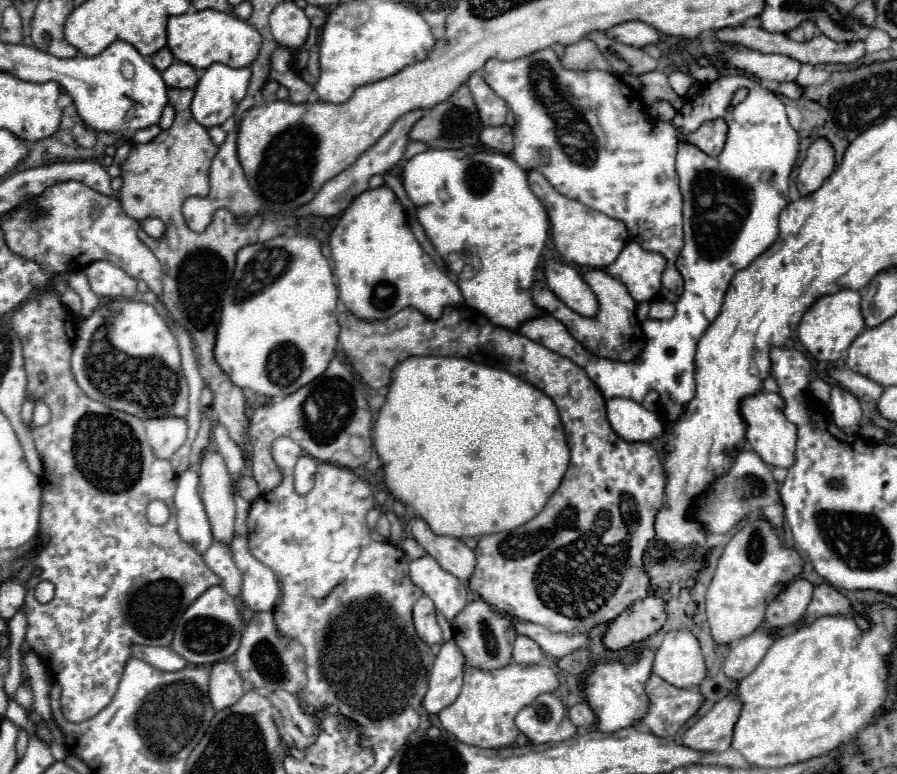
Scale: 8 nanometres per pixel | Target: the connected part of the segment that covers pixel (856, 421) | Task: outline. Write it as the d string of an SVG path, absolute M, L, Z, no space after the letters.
M831 386L831 402L827 404L833 422L845 432L845 434L857 434L861 426L861 404L859 400L847 392L841 386Z

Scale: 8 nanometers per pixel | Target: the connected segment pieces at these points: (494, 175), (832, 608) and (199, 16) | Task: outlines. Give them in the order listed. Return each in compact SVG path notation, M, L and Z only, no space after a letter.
M429 148L405 164L403 186L417 208L417 220L441 258L447 258L451 252L461 252L465 244L469 244L466 248L477 250L483 264L481 270L473 278L457 282L467 306L485 314L491 324L509 330L517 330L517 324L543 314L533 304L531 286L535 282L535 270L549 238L549 218L541 200L537 200L529 188L527 172L521 170L511 156L499 152L479 152L467 156L459 150Z
M821 584L821 586L815 586L815 592L813 592L813 600L805 612L805 618L803 618L803 624L813 624L817 618L823 618L823 616L847 616L847 614L853 614L857 626L861 630L869 630L869 622L861 616L861 614L855 614L853 608L851 608L851 600L845 598L837 588L833 588L831 584Z
M201 10L181 16L171 16L167 24L167 46L179 62L185 62L197 70L205 70L215 62L231 68L249 66L261 48L261 34L245 20L217 10Z

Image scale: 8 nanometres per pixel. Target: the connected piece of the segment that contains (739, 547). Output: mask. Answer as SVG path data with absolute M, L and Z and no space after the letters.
M759 516L747 520L747 526L739 530L725 546L719 558L715 576L707 590L707 622L711 636L717 644L729 646L731 642L749 636L763 624L767 602L781 592L781 588L799 576L803 568L801 554L781 546L777 532Z

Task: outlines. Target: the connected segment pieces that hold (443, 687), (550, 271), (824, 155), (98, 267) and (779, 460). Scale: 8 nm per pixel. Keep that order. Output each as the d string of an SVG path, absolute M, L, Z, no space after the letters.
M455 640L445 642L435 658L429 676L429 690L423 700L425 710L429 714L441 712L459 696L463 682L463 666L465 666L465 656L461 654Z
M555 260L545 262L545 278L549 290L555 292L573 312L593 318L599 312L599 302L593 290L583 282L583 278L567 264L559 264Z
M817 138L807 150L807 158L799 168L797 188L801 196L815 192L835 170L835 150L827 138Z
M97 260L91 262L89 266L83 268L83 272L89 278L91 290L97 296L133 296L135 290L135 278L131 278L127 272L123 272L121 268L109 264L107 260Z
M759 392L755 396L749 396L741 402L741 414L747 422L747 442L751 448L769 464L769 466L781 466L791 468L795 464L795 444L797 444L797 426L787 420L785 412L785 400L779 394L771 392Z

